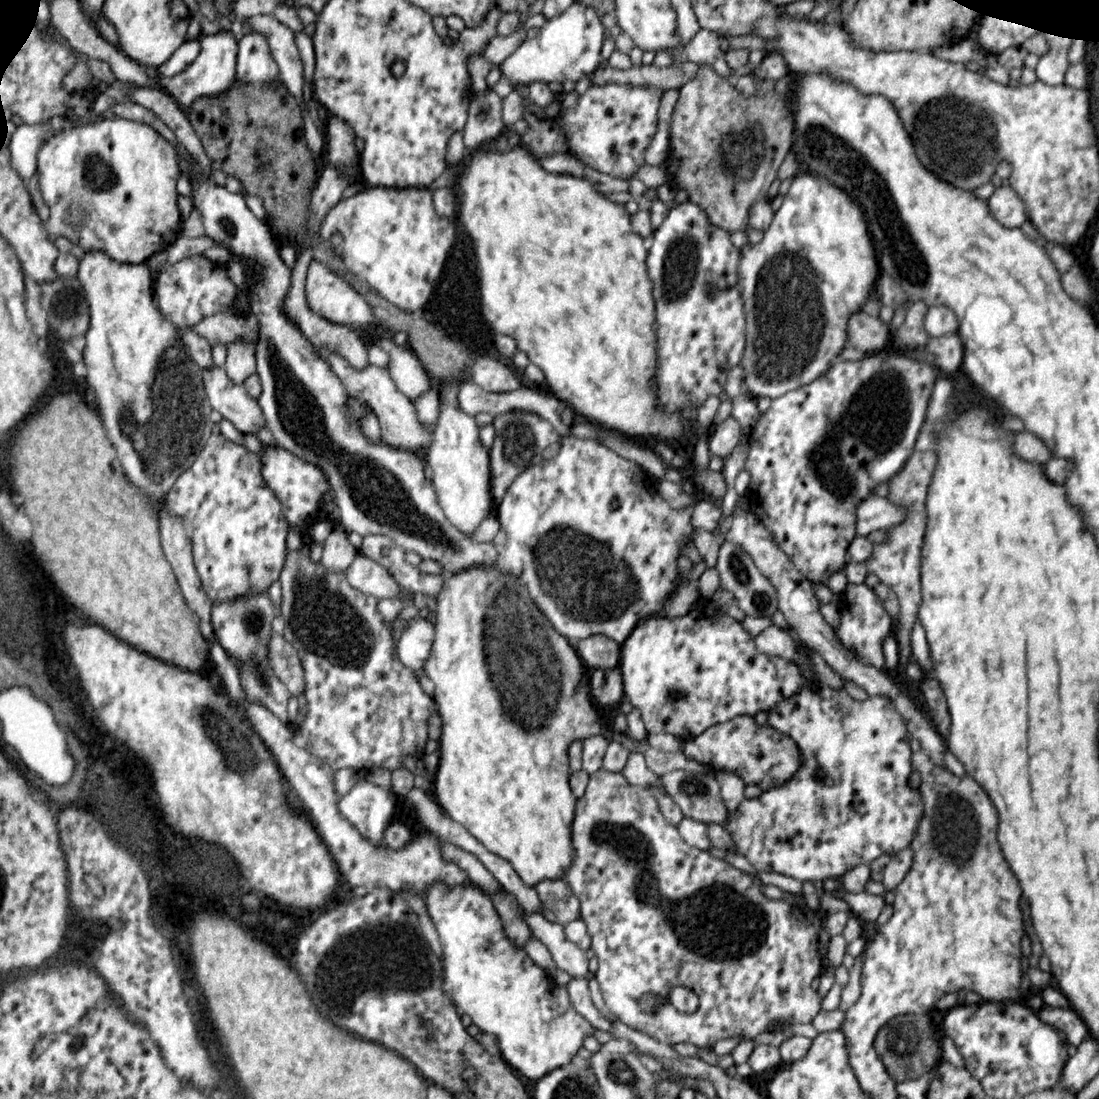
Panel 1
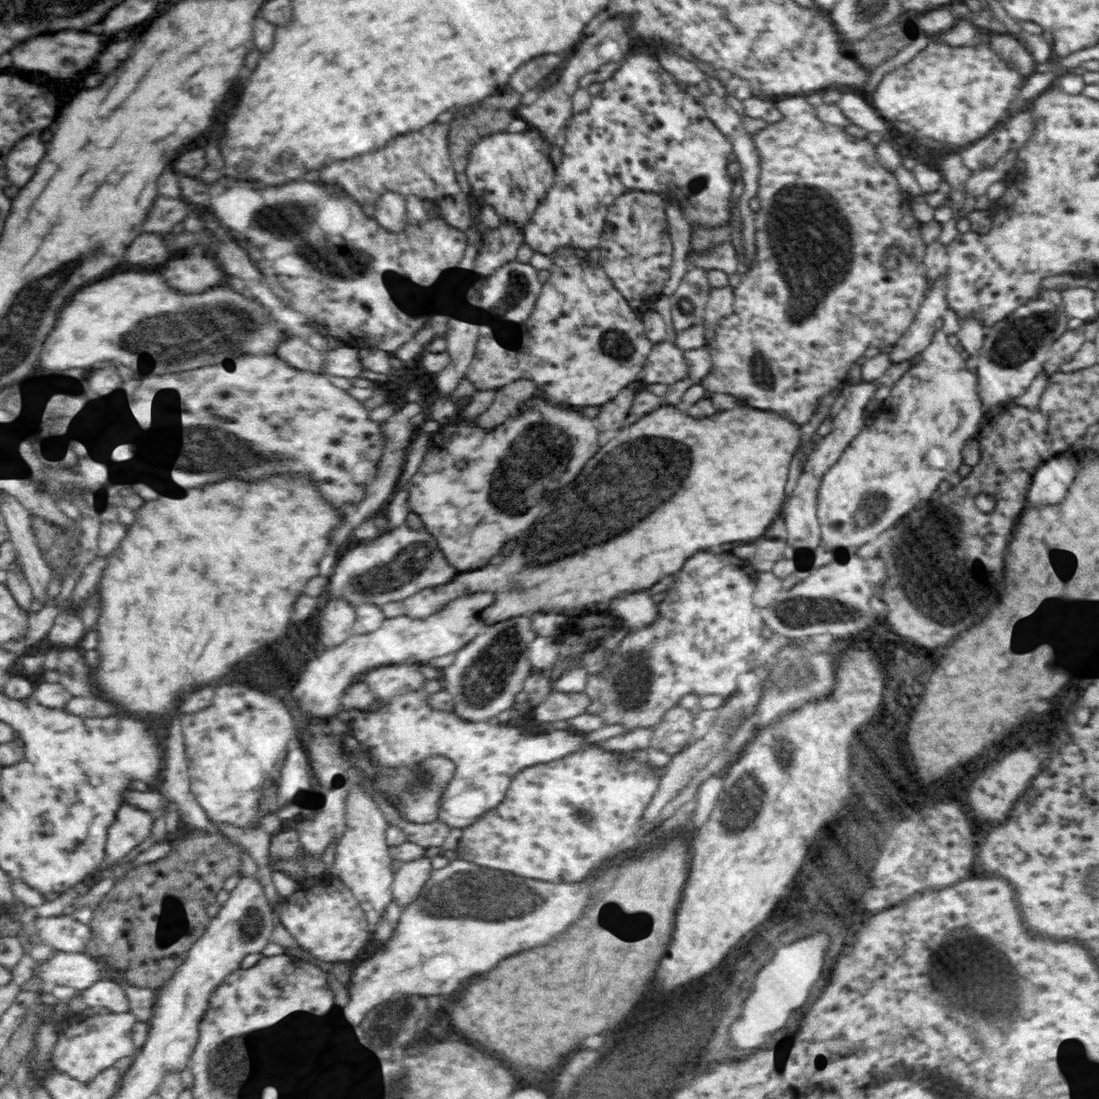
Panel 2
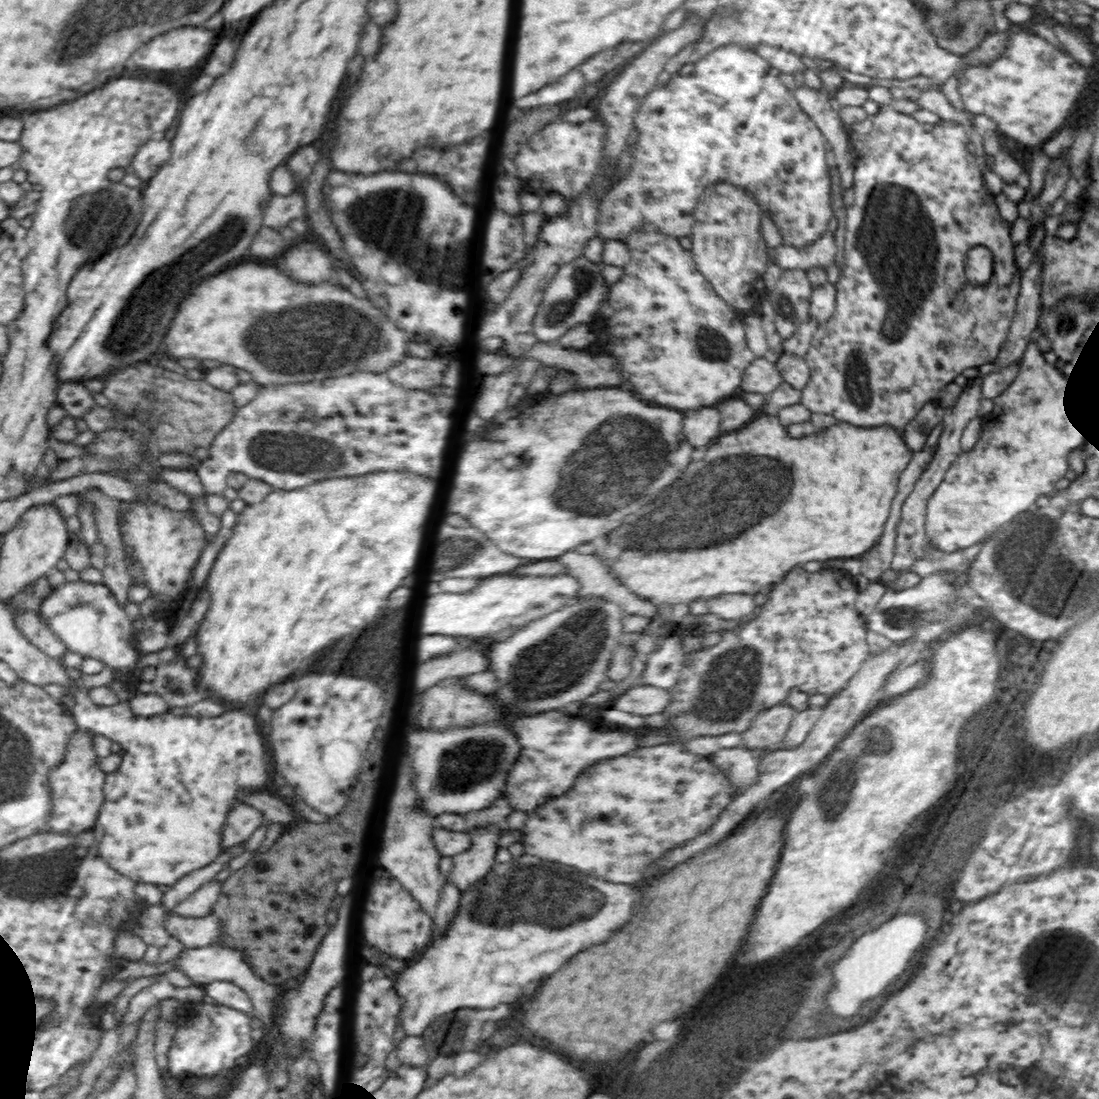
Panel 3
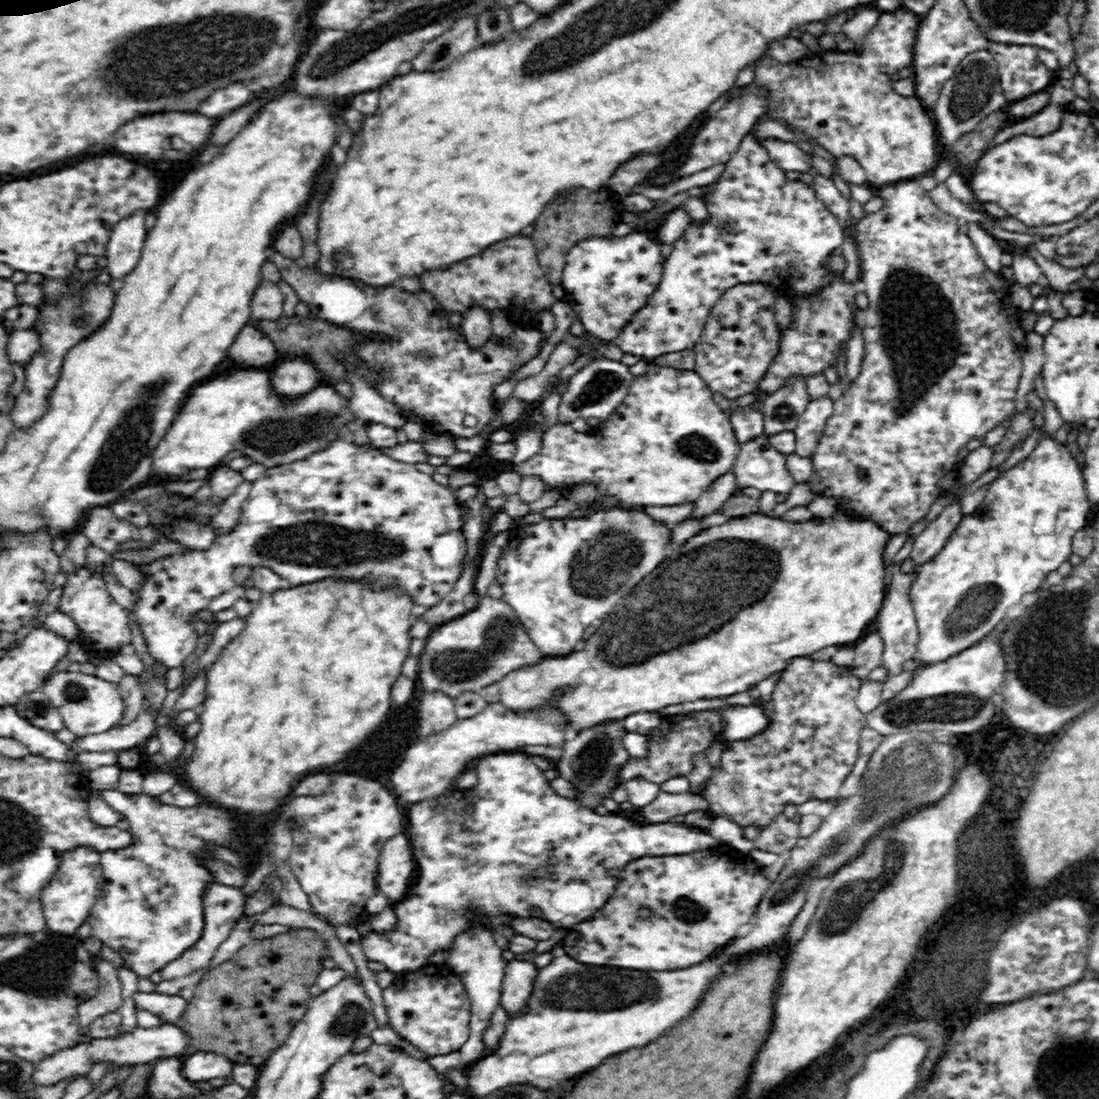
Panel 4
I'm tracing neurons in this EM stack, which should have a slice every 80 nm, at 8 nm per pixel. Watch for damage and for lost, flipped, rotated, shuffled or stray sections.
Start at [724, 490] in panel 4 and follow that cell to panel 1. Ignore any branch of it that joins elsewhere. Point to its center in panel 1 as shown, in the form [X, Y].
[595, 652]

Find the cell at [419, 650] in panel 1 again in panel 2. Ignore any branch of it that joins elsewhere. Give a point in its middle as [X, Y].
[637, 607]

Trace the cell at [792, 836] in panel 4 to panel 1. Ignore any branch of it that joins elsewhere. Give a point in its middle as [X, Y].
[284, 660]

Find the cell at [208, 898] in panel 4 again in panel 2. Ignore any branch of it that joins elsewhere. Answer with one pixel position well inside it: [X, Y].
[133, 826]

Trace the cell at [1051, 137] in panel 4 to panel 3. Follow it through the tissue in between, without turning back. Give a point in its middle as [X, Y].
[1029, 93]

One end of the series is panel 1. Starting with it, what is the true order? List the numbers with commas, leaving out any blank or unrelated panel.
1, 3, 2, 4

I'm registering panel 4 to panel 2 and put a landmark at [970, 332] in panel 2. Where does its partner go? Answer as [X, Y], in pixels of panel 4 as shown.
[1076, 419]

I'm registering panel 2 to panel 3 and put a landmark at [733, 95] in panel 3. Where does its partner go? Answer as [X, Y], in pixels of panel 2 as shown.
[643, 112]

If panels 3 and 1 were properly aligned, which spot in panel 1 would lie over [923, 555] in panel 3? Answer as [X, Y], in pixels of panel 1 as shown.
[418, 856]

